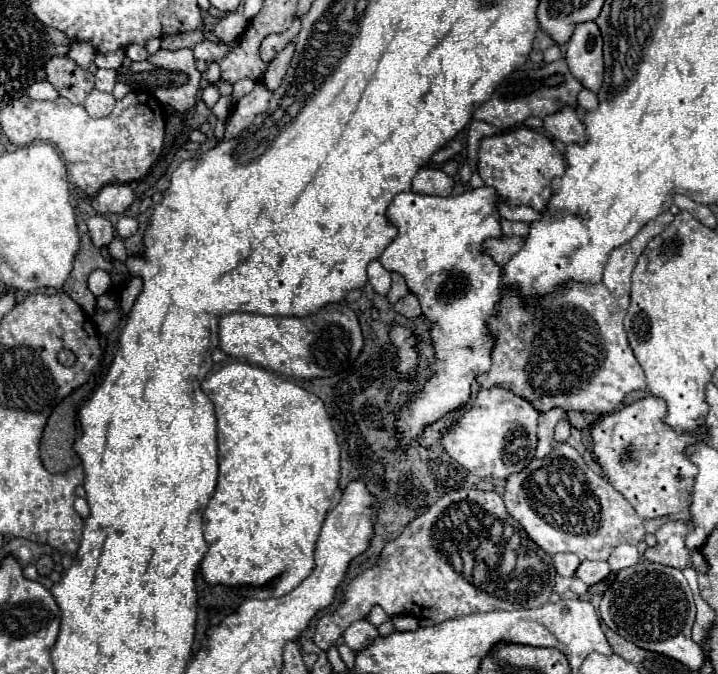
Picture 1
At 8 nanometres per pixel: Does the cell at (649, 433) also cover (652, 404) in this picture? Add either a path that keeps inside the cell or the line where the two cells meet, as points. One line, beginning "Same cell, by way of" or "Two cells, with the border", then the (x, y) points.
Same cell, by way of (647, 419)

